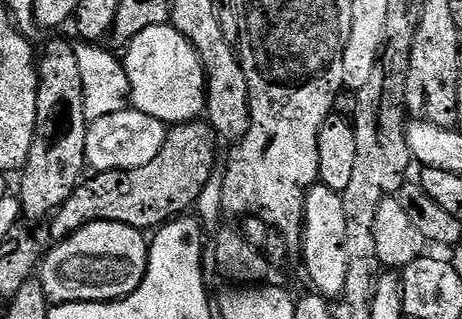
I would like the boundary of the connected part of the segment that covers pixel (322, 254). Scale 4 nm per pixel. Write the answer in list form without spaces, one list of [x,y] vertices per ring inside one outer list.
[[[322,185],[312,187],[303,214],[303,267],[316,292],[328,301],[338,300],[349,274],[349,256],[345,253],[345,205],[340,192]]]

